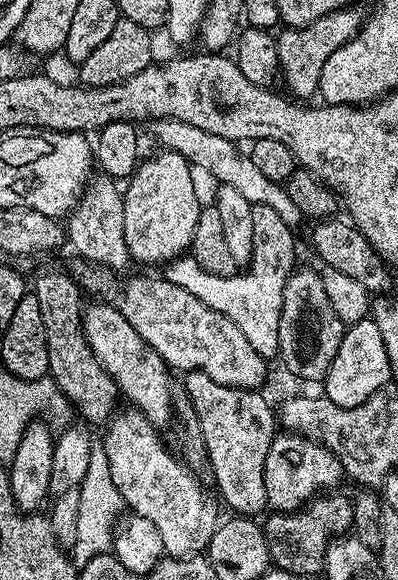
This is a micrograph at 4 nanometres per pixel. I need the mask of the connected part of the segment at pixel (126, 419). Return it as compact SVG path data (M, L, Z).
M120 409L113 414L106 427L108 432L102 440L110 475L114 477L114 485L118 485L118 493L124 499L125 508L131 514L154 521L162 537L165 556L186 559L207 552L210 537L214 537L222 522L217 500L212 500L204 492L203 485L192 472L195 470L173 448L172 452L164 444L160 436L163 434L158 428L142 412L127 410Z

